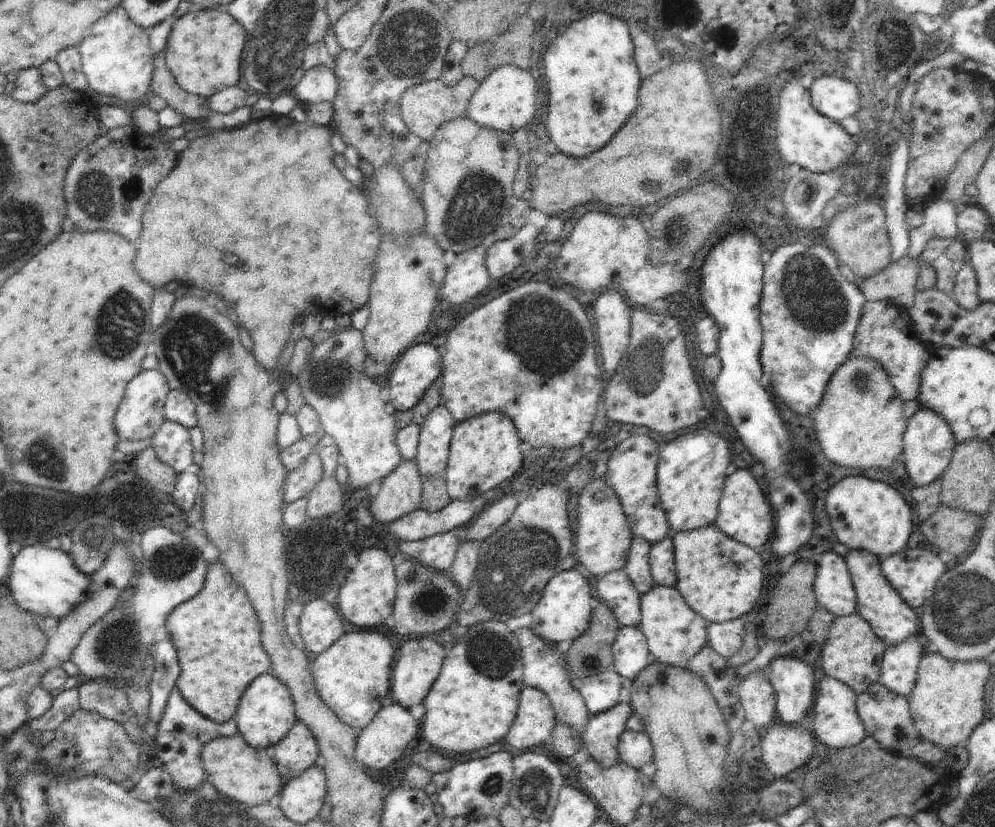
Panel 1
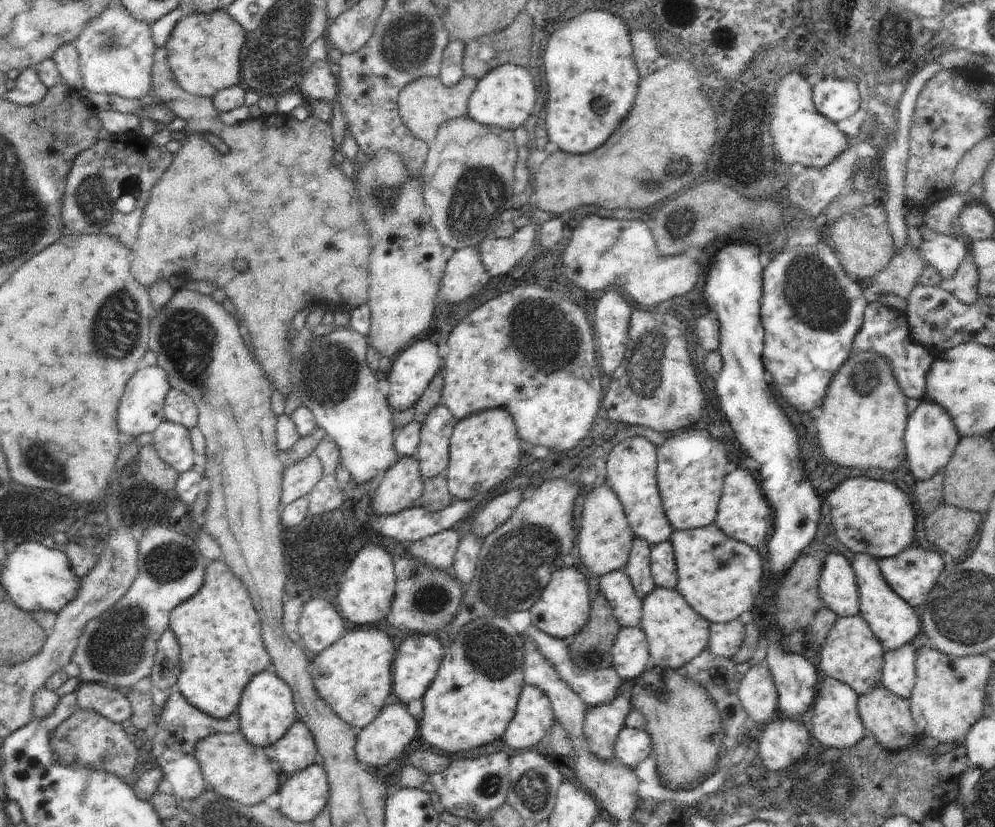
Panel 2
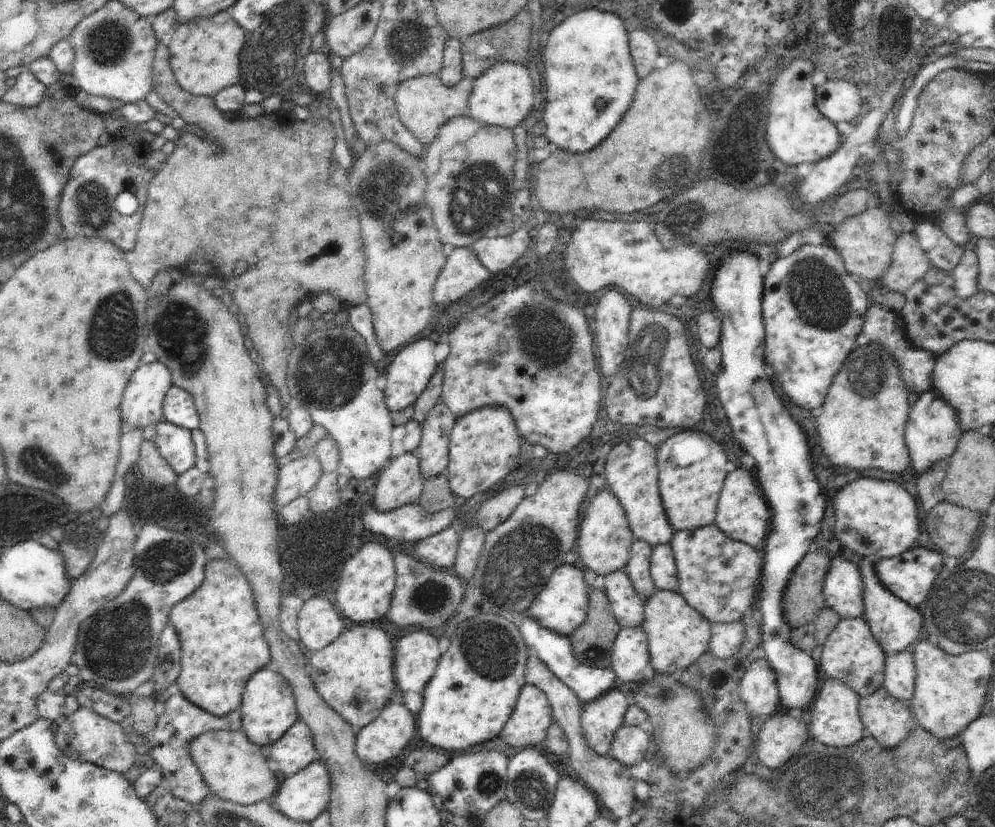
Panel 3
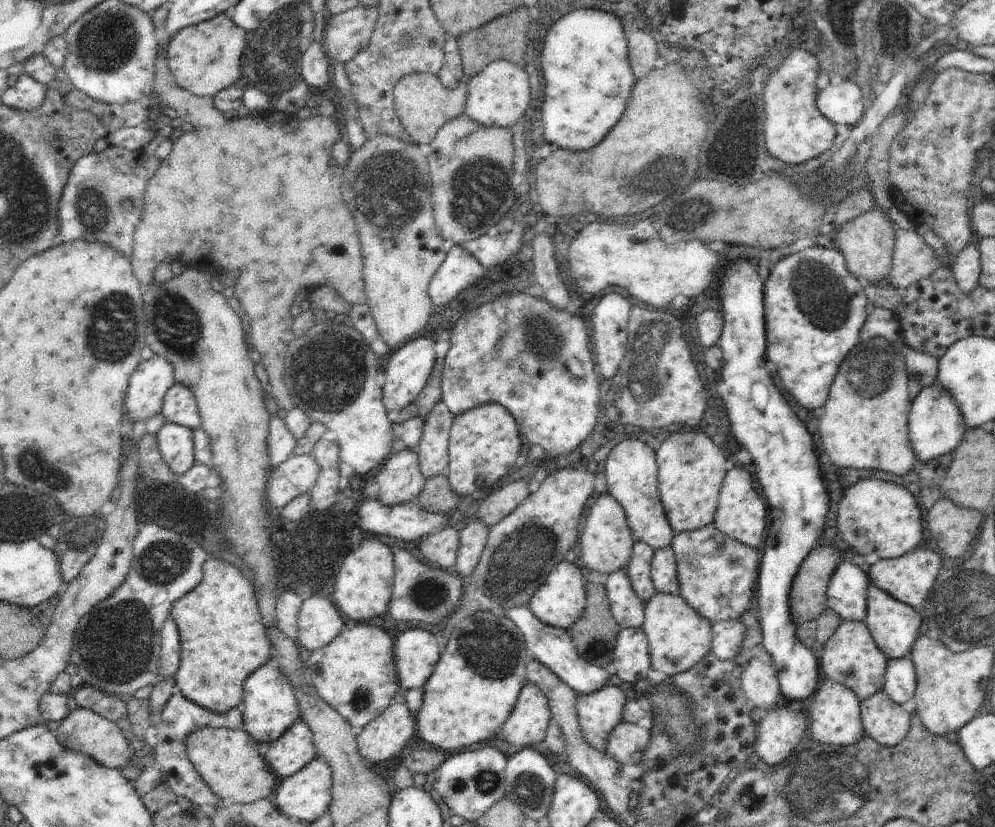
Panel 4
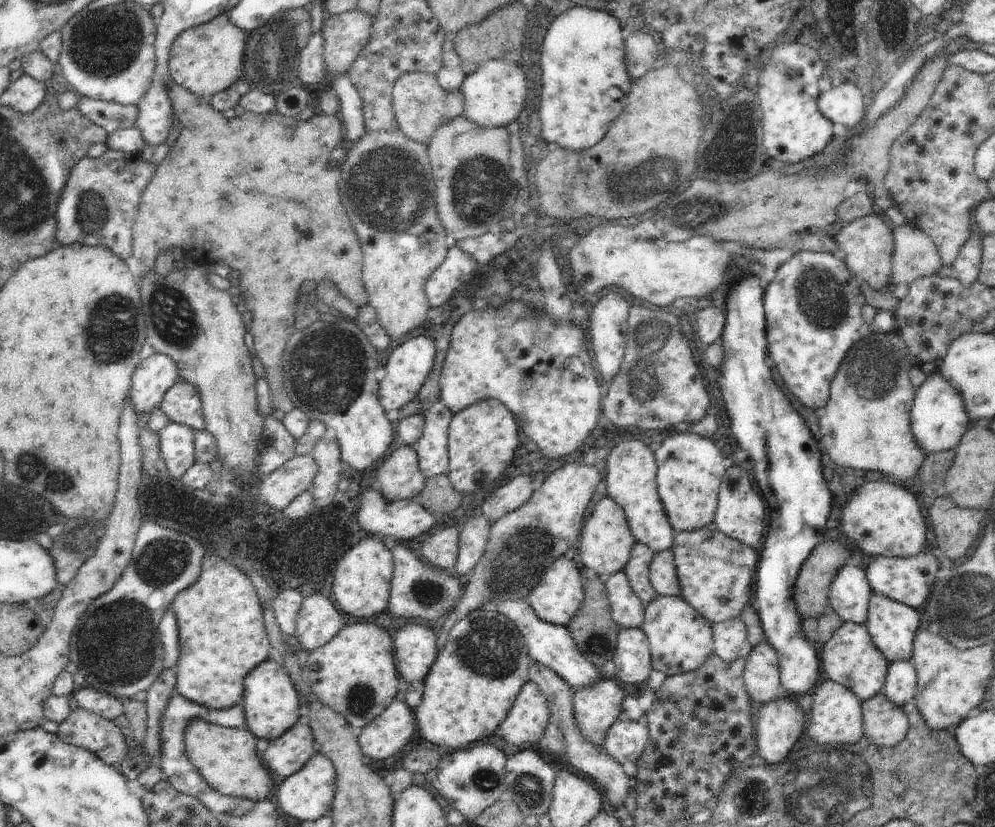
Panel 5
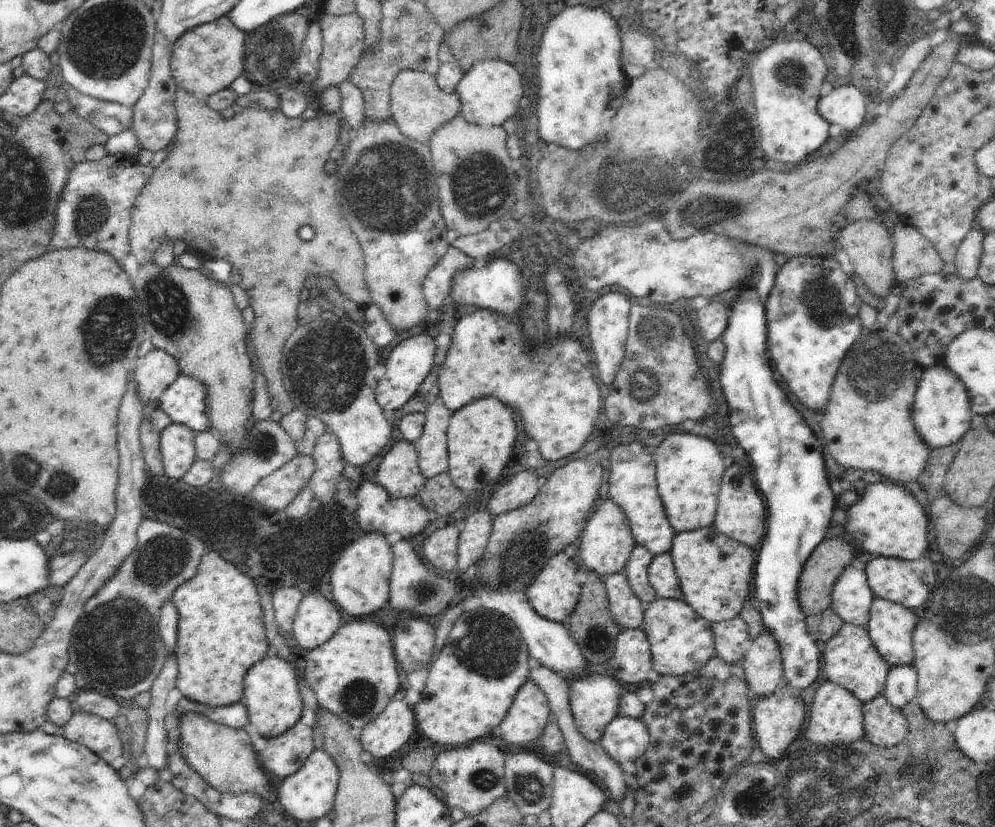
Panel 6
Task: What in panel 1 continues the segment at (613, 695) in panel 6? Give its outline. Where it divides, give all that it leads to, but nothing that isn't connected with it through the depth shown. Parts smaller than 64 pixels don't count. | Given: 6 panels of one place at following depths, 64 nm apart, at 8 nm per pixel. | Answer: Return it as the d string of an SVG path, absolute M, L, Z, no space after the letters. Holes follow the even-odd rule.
M625 697L610 710L589 716L582 745L603 768L608 769L619 761L617 749L620 734L626 729L626 722L633 713L630 701Z

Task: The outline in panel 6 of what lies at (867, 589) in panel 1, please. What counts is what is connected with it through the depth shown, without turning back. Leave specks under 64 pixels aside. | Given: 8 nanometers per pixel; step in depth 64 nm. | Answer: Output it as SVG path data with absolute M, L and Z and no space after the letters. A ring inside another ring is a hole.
M874 597L866 624L874 646L892 667L910 665L916 614L901 604Z

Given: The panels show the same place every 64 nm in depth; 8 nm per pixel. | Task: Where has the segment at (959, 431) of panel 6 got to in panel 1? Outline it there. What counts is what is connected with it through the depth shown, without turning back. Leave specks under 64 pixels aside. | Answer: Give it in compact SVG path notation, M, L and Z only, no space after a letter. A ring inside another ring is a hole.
M920 408L907 422L903 435L903 446L904 452L901 460L904 462L904 468L908 472L911 483L914 487L918 487L928 486L938 476L942 477L950 465L957 443L952 428L942 418L942 414L928 410L928 408Z

